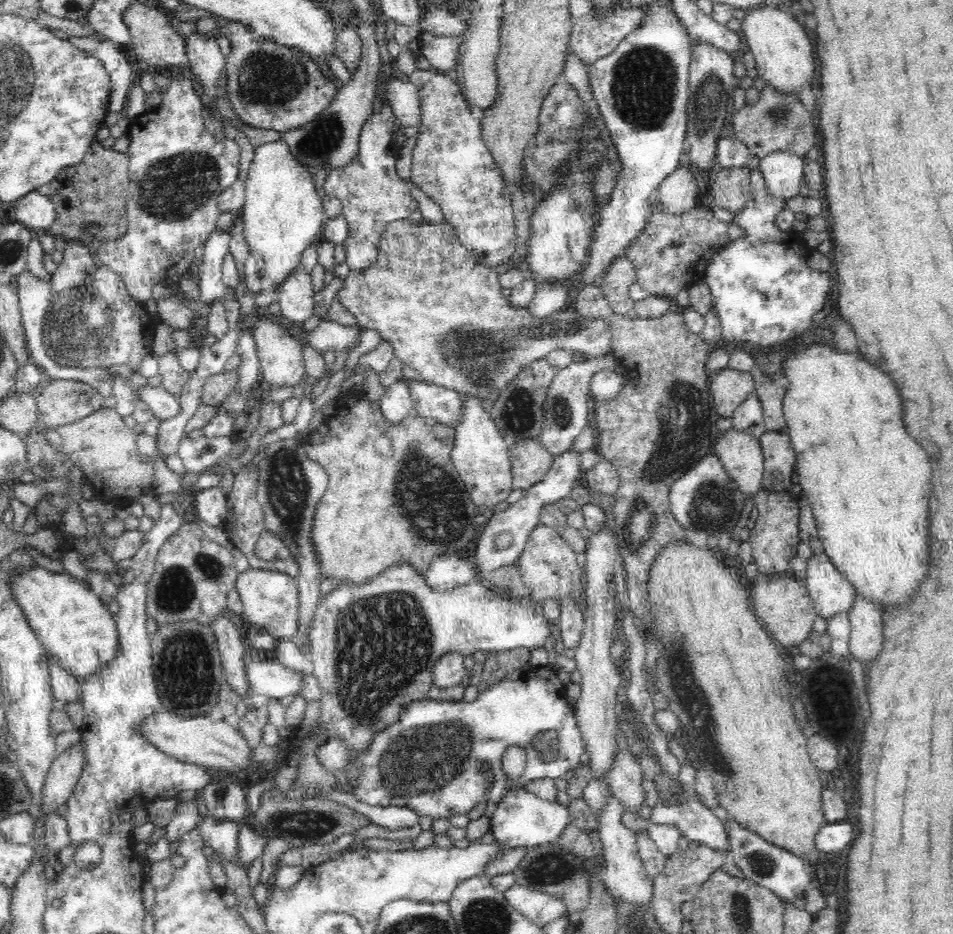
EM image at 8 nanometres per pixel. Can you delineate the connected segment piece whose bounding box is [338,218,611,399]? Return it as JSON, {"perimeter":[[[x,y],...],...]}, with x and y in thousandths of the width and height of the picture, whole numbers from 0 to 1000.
{"perimeter":[[[444,233],[441,237],[422,234],[411,237],[400,251],[398,273],[395,281],[379,291],[365,292],[361,301],[361,308],[355,310],[355,321],[364,331],[364,336],[374,340],[374,349],[380,353],[395,353],[399,358],[400,364],[406,364],[411,369],[412,381],[421,385],[424,394],[432,394],[437,398],[437,407],[443,407],[443,409],[455,413],[464,413],[470,418],[477,418],[485,425],[498,423],[499,426],[508,427],[523,423],[525,418],[531,415],[531,412],[537,409],[537,405],[541,405],[554,390],[575,381],[581,375],[597,375],[613,384],[634,381],[639,378],[641,355],[635,349],[634,342],[618,342],[597,330],[580,334],[575,343],[562,340],[553,330],[539,330],[534,320],[526,315],[524,294],[519,287],[508,285],[502,281],[494,269],[483,259],[482,252],[478,251],[478,245],[473,240],[468,238],[451,240]]]}

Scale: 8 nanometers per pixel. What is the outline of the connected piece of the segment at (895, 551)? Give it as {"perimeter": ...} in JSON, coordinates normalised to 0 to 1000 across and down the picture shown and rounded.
{"perimeter":[[[856,366],[837,379],[829,379],[823,394],[829,411],[823,422],[822,440],[836,488],[834,504],[852,544],[865,592],[888,616],[899,636],[920,647],[924,655],[936,642],[949,640],[951,645],[951,638],[972,612],[978,505],[974,488],[949,460],[942,415],[902,379],[884,379]]]}

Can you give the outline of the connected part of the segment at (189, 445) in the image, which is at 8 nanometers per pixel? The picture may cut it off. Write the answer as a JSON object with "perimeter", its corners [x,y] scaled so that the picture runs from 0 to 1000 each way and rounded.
{"perimeter":[[[196,466],[189,469],[186,488],[191,491],[197,506],[208,506],[233,493],[246,478],[247,470],[241,468],[217,468],[199,470]]]}

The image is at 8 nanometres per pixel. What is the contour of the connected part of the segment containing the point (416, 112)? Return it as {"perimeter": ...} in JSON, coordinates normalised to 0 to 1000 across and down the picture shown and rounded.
{"perimeter":[[[411,84],[407,89],[399,88],[399,95],[406,102],[406,108],[410,110],[414,125],[419,127],[423,136],[441,135],[442,116],[440,96],[429,87]]]}

